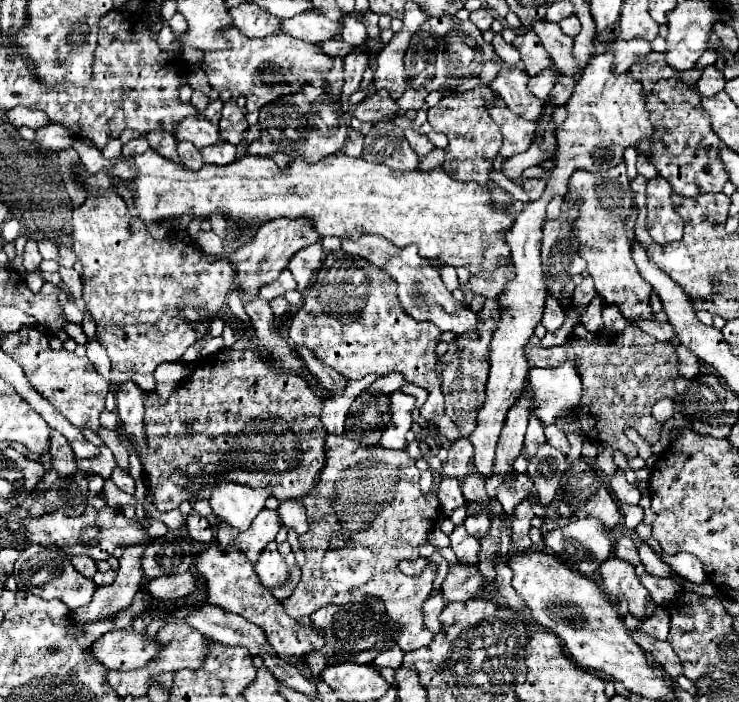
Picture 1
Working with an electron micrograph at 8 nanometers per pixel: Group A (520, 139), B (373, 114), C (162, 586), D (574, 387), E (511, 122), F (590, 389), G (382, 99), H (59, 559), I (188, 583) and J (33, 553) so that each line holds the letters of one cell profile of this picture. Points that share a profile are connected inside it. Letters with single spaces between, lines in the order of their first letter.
A E
B G
C I
D
F
H J

